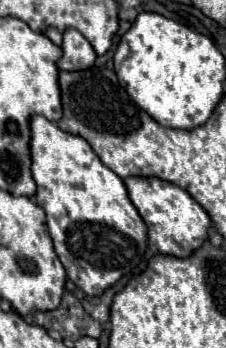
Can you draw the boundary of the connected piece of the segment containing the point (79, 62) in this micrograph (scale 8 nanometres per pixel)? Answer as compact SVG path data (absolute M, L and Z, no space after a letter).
M67 29L63 33L63 57L59 61L61 71L75 71L75 69L89 69L97 59L95 49L91 43L75 29Z

